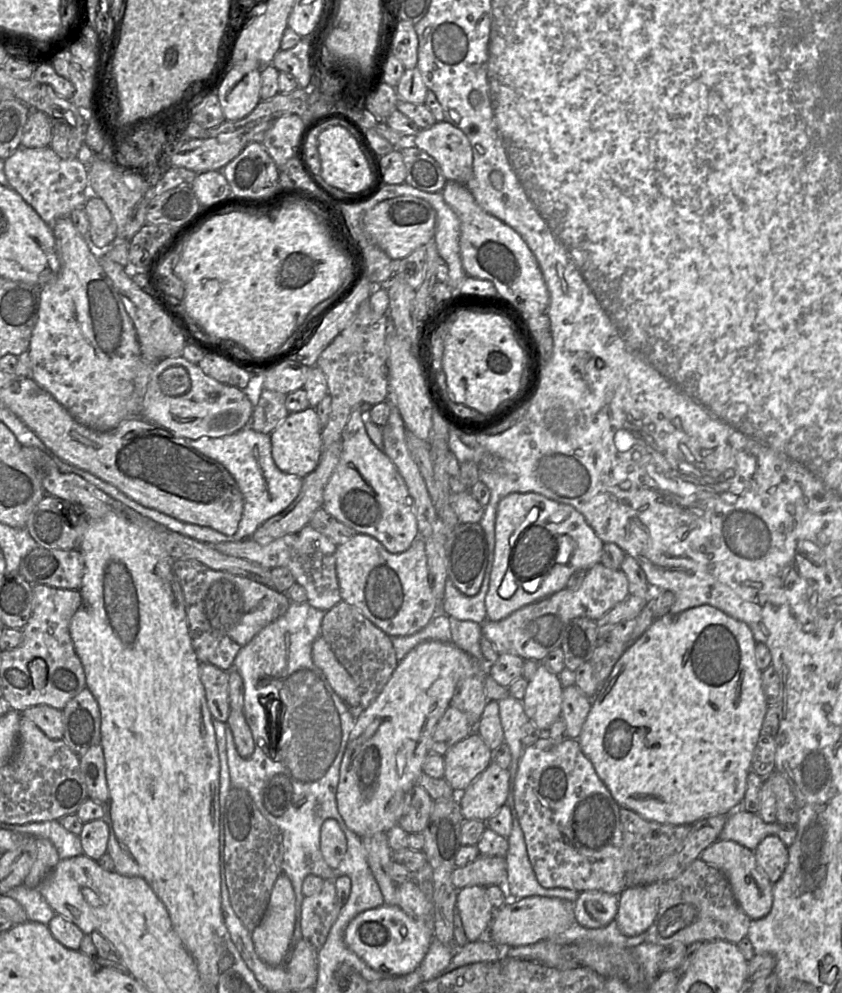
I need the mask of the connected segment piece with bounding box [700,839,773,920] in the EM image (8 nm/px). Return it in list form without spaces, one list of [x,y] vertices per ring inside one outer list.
[[[717,839],[701,853],[700,858],[725,875],[736,901],[751,920],[763,918],[770,912],[773,903],[773,883],[758,865],[754,851],[734,841]]]

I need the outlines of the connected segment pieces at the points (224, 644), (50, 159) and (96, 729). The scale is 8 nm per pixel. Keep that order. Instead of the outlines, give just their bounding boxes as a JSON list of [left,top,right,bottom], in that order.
[[173,559,291,671],[4,147,90,231],[62,688,101,756]]

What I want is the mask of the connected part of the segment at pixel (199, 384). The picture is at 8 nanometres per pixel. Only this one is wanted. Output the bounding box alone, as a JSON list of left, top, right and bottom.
[142,357,254,440]

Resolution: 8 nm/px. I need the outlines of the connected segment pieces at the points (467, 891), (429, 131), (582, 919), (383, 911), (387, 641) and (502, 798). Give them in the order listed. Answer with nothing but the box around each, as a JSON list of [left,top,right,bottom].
[[456,886,494,942],[414,121,473,185],[574,890,619,929],[346,905,434,976],[321,600,399,709],[458,762,509,822]]

